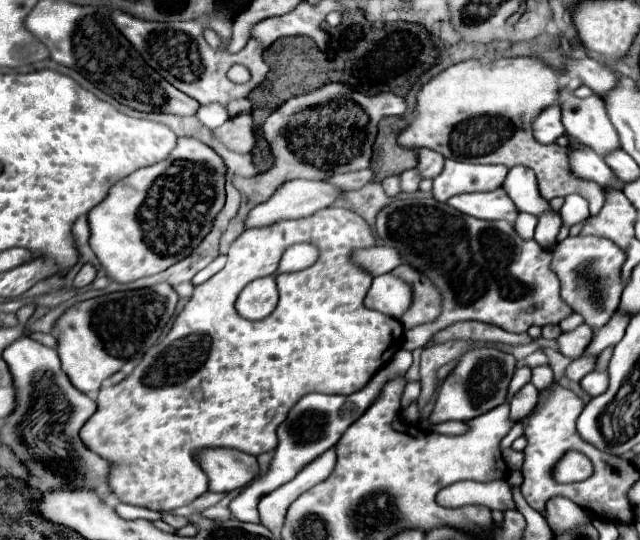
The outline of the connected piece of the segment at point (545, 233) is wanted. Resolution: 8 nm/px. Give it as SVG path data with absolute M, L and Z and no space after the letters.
M542 215L538 219L538 225L536 225L536 233L534 233L534 239L544 247L544 249L552 249L556 245L556 235L562 227L562 221L558 215Z

